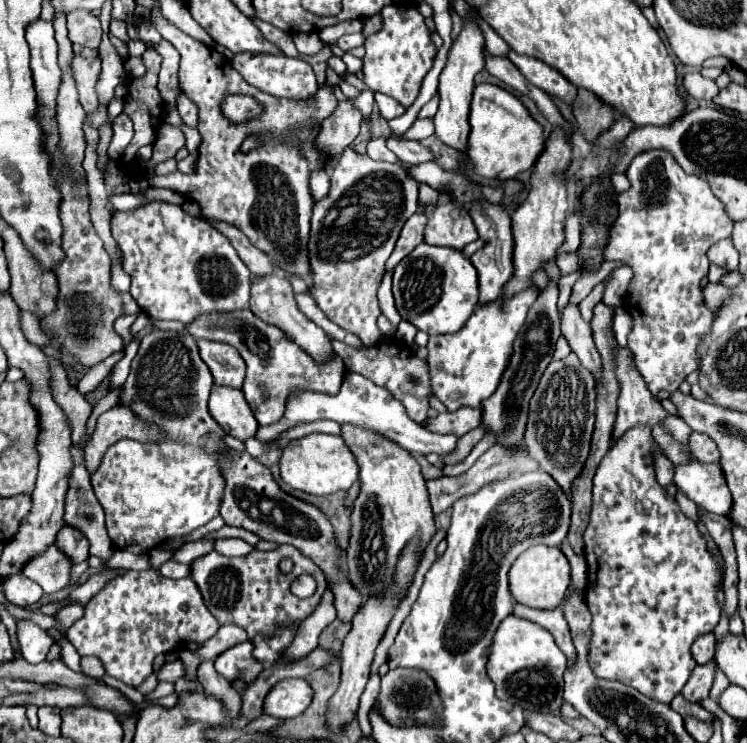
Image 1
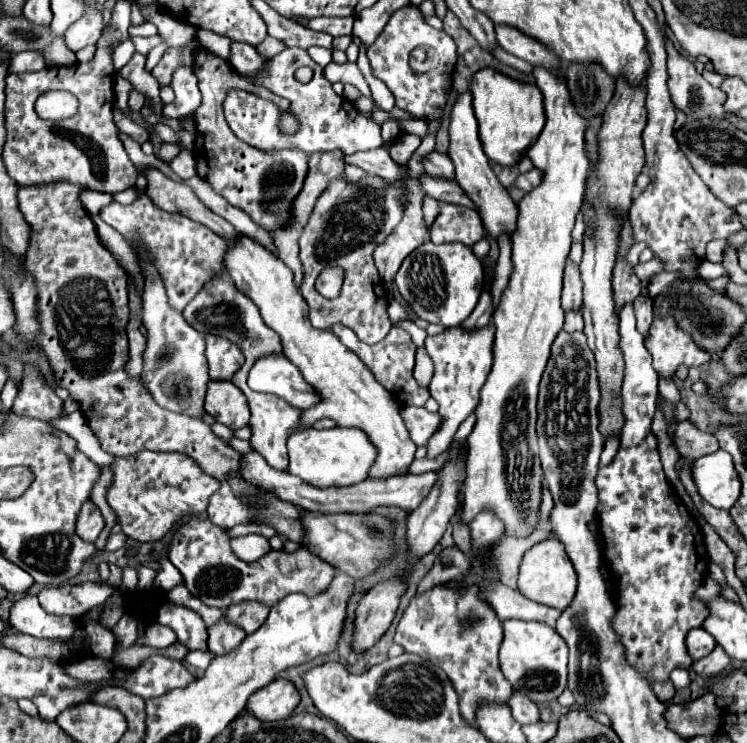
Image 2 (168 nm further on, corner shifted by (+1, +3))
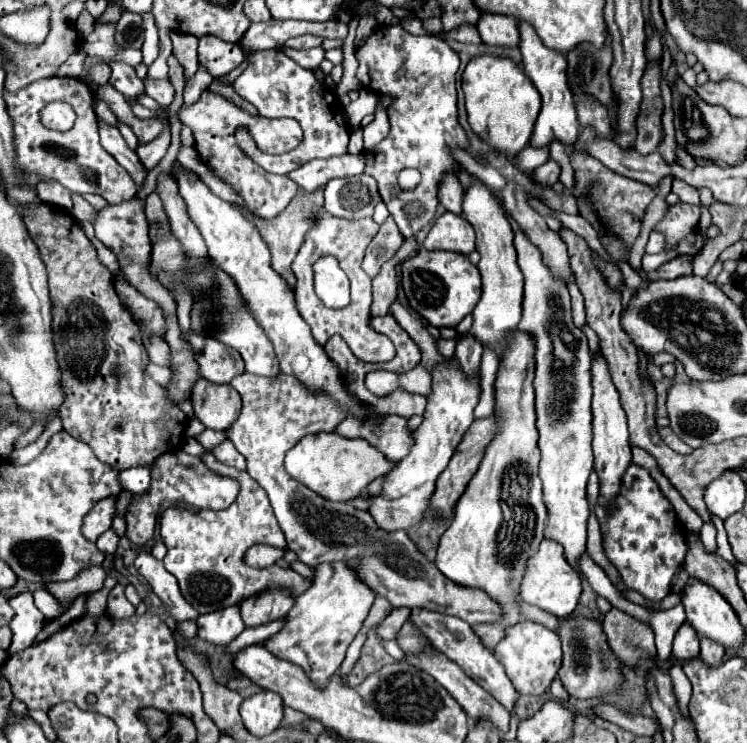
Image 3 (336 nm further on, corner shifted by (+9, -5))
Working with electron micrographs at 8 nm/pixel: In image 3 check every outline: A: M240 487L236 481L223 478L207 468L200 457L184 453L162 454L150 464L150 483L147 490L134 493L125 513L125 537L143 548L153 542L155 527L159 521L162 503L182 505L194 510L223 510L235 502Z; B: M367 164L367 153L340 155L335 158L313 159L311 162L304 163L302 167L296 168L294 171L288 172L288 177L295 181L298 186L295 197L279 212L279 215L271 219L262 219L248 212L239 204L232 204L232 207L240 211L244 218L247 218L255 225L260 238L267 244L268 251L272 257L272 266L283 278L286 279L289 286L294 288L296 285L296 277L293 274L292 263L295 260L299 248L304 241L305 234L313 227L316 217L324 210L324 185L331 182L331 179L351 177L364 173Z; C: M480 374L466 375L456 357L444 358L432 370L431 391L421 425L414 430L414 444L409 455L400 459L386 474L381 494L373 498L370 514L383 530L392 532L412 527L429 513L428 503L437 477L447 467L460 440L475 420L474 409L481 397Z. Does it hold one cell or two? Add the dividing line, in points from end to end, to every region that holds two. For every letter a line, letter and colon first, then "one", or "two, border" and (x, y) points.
A: one
B: two, border (323, 186), (320, 185), (310, 191), (302, 187), (298, 188)
C: one

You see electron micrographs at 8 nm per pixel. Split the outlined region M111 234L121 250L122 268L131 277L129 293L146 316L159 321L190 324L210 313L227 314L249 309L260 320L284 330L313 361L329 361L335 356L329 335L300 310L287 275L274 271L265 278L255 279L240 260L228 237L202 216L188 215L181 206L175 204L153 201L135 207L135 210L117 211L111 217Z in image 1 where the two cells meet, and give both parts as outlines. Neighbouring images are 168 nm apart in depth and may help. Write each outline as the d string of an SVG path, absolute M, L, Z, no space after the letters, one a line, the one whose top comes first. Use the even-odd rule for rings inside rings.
M153 201L135 210L117 211L111 217L111 234L121 250L122 268L131 277L129 293L146 316L190 324L210 313L227 314L249 309L254 275L240 260L228 237L202 216L188 215L175 204Z
M274 271L273 274L265 276L265 278L254 279L249 303L249 310L260 320L278 326L280 330L284 330L297 346L304 349L313 361L329 361L335 356L335 350L332 347L329 335L312 320L307 318L300 310L299 304L296 303L295 293L287 275Z

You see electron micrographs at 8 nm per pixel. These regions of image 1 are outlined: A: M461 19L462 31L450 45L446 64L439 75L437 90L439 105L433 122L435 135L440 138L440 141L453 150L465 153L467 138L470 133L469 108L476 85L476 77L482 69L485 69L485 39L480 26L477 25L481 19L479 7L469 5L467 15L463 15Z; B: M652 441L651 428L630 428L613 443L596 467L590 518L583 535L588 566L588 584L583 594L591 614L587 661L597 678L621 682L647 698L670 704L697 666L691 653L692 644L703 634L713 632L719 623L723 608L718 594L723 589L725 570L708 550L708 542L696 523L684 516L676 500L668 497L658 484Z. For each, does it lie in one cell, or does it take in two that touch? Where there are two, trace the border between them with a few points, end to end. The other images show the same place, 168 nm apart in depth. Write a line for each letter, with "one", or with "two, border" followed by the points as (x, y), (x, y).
A: one
B: one

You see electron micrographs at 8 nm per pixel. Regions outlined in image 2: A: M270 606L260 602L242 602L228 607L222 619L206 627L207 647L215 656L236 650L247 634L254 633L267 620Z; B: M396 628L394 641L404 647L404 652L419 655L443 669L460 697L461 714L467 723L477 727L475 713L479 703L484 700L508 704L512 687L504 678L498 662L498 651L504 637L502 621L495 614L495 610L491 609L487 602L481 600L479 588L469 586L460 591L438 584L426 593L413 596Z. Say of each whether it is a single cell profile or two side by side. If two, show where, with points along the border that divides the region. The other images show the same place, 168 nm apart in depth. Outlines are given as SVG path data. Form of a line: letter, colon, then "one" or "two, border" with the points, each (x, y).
A: two, border (225, 613), (227, 619), (238, 624), (247, 633)
B: one

